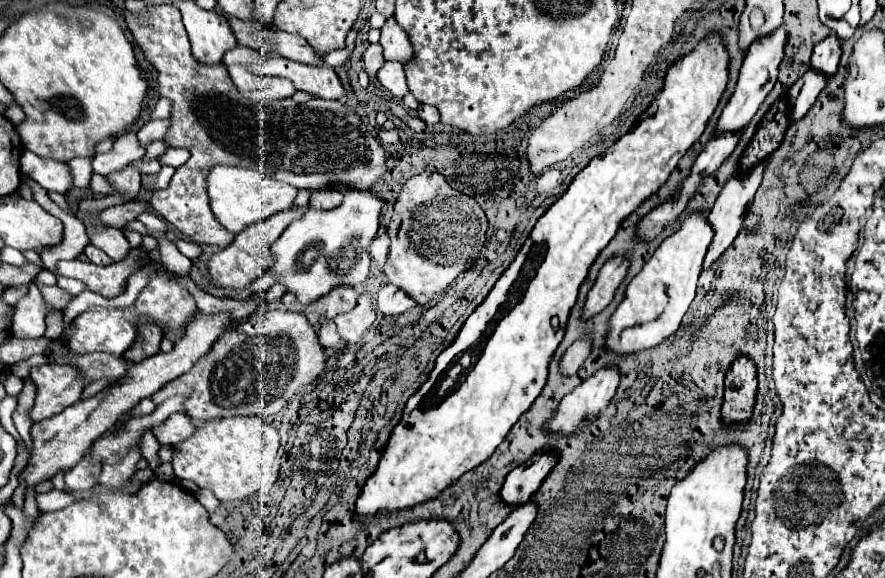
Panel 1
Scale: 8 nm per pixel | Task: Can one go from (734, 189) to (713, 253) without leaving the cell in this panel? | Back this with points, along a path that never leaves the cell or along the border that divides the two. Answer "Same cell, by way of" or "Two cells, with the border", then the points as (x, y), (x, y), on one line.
Same cell, by way of (722, 221)

